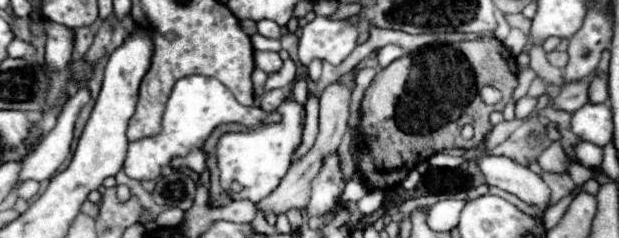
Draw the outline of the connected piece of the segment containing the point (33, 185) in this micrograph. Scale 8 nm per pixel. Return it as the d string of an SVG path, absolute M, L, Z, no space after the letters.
M25 181L25 183L19 183L19 187L17 187L17 195L21 199L25 199L25 201L29 201L37 191L39 191L39 183L37 181Z

